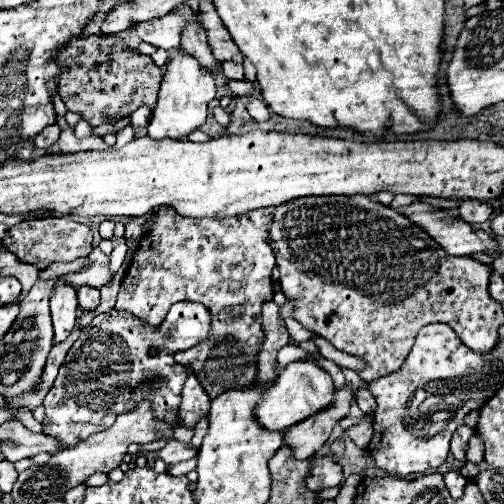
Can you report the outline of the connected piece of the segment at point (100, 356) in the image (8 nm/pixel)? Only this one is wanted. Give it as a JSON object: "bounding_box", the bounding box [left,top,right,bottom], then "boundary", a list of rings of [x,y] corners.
{"bounding_box":[43,316,187,446],"boundary":[[[113,316],[111,324],[101,324],[99,328],[91,326],[91,328],[81,330],[81,336],[67,352],[67,358],[65,358],[63,368],[61,368],[61,374],[65,374],[67,380],[55,380],[53,388],[45,396],[43,434],[59,438],[59,444],[63,444],[63,446],[75,446],[77,442],[85,440],[87,436],[101,432],[101,430],[107,430],[121,412],[135,408],[143,400],[151,400],[155,414],[159,418],[163,418],[169,408],[177,410],[181,404],[181,388],[187,380],[187,368],[177,364],[171,356],[149,354],[151,344],[155,344],[155,332],[147,322],[131,320],[129,330],[125,330],[129,334],[125,334],[125,336],[121,334],[119,324],[123,324],[123,322],[115,320],[115,316]]]}

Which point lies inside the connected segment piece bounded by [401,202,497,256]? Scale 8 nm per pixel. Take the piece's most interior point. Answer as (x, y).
(455, 236)

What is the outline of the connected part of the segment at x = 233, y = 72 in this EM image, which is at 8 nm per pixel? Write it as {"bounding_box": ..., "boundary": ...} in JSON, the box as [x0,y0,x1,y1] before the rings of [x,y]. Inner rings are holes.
{"bounding_box":[223,62,245,80],"boundary":[[[223,62],[223,72],[229,80],[243,80],[245,74],[243,74],[243,66],[235,64],[235,62]]]}

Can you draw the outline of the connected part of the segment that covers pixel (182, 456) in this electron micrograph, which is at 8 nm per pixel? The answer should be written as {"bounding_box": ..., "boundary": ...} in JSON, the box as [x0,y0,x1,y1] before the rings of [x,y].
{"bounding_box":[157,440,197,466],"boundary":[[[171,440],[165,444],[165,448],[157,450],[157,458],[165,460],[165,464],[173,466],[177,462],[183,462],[183,460],[189,460],[189,458],[195,458],[197,456],[197,448],[191,446],[191,444],[181,444],[177,440]]]}

